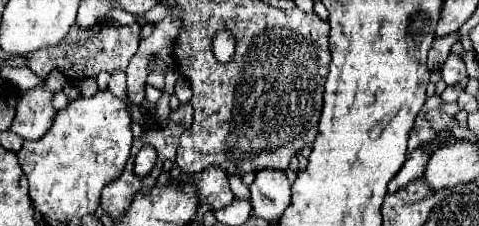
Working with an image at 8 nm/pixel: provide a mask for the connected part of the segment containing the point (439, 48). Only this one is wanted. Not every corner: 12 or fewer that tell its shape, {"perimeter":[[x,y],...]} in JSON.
{"perimeter":[[460,34],[440,36],[428,52],[430,72],[442,70]]}

